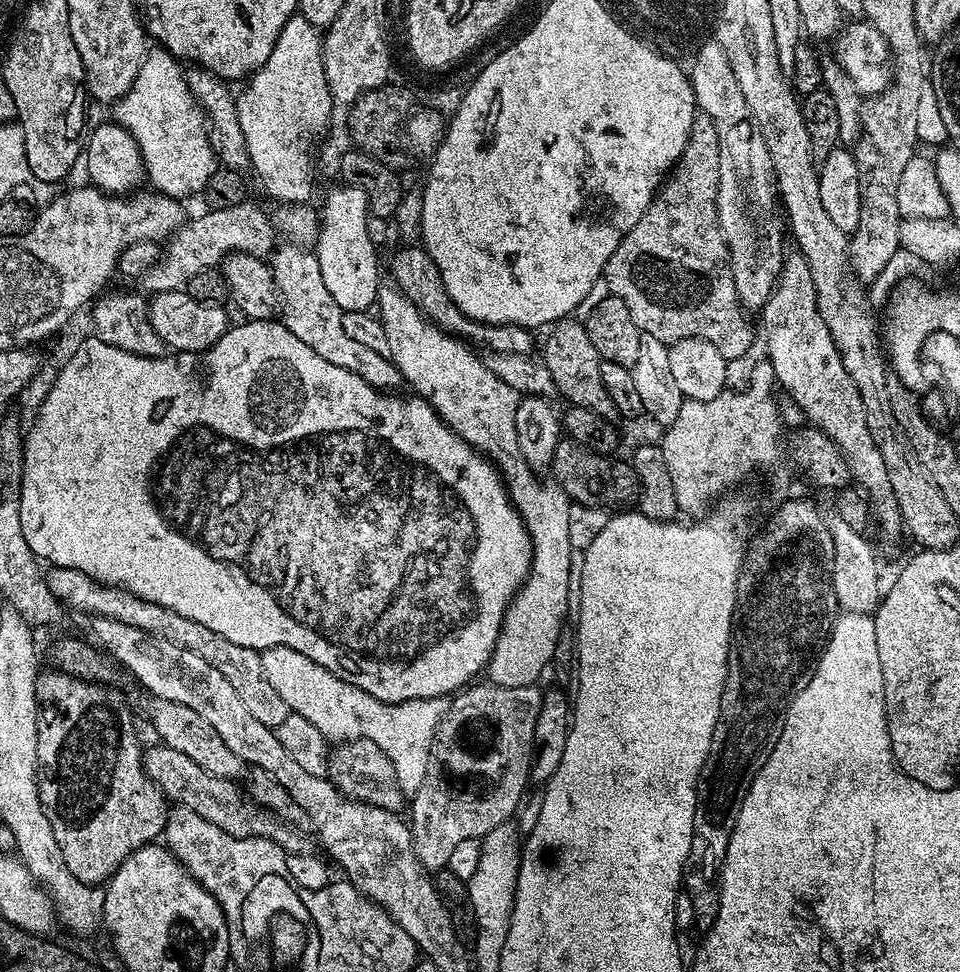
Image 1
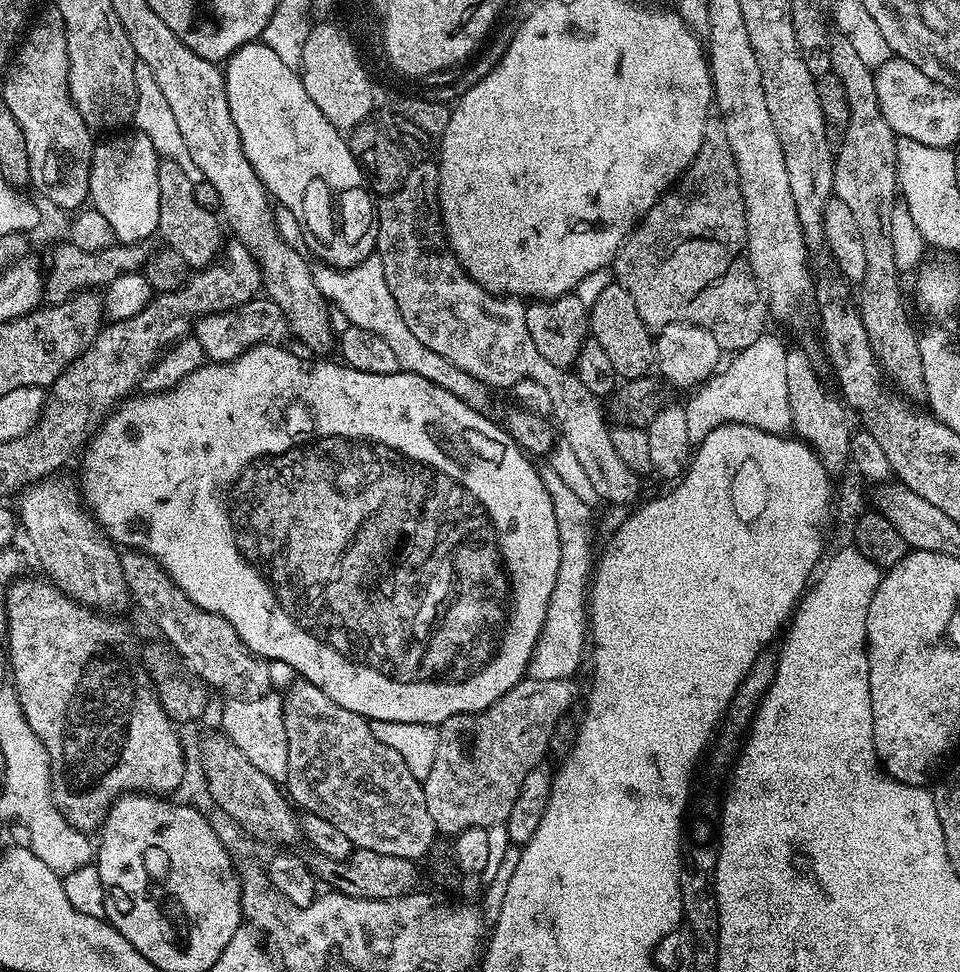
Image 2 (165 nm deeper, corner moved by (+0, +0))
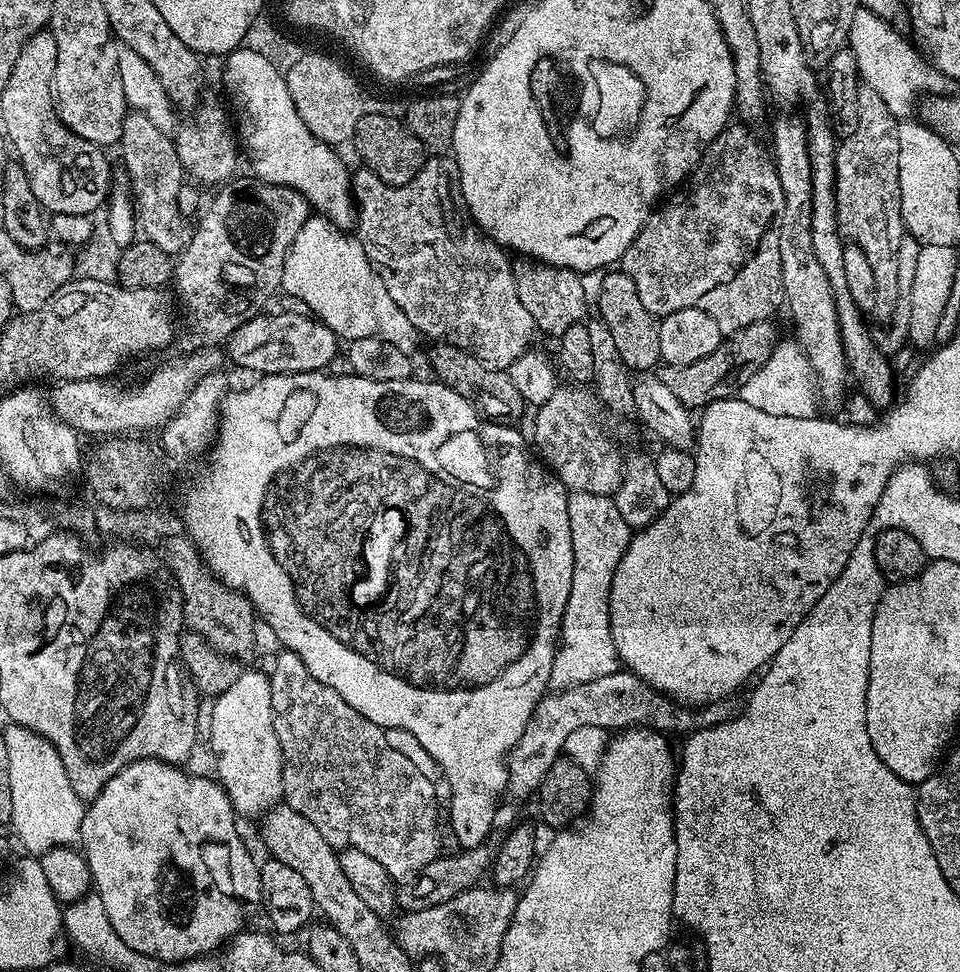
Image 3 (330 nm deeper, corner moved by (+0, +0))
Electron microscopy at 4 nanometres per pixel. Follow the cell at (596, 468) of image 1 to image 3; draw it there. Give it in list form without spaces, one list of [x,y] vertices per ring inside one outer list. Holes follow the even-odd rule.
[[[436,342],[431,347],[428,360],[436,371],[433,372],[435,379],[462,394],[462,398],[466,398],[466,402],[470,402],[472,407],[483,413],[487,419],[493,422],[516,422],[512,420],[518,419],[526,411],[522,394],[518,394],[505,369],[483,364],[478,358],[474,358],[474,354],[463,352],[462,349],[449,344]]]

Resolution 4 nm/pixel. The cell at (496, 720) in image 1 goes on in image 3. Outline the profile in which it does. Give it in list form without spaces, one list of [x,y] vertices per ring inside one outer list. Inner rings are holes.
[[[618,670],[606,678],[594,678],[594,682],[582,682],[582,686],[574,686],[570,690],[549,691],[538,702],[534,714],[530,714],[530,722],[526,722],[522,738],[518,738],[508,753],[507,795],[528,796],[531,792],[533,795],[539,789],[542,778],[546,778],[550,766],[554,766],[554,762],[560,759],[566,738],[574,734],[574,730],[586,726],[605,730],[651,726],[665,734],[691,734],[701,728],[712,728],[733,719],[734,711],[728,703],[727,699],[716,700],[713,704],[697,708],[678,704],[671,696],[654,691],[645,680],[627,670]]]

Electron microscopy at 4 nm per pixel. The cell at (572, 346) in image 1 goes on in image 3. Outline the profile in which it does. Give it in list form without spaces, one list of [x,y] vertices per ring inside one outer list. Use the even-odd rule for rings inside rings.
[[[520,258],[512,265],[512,273],[518,286],[518,298],[522,306],[530,310],[530,318],[534,318],[537,329],[552,338],[558,338],[570,326],[581,323],[584,316],[584,284],[581,273],[569,268],[555,268],[549,264],[533,262],[528,258]]]

